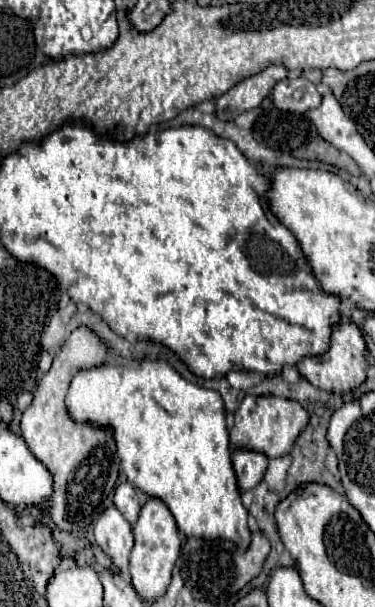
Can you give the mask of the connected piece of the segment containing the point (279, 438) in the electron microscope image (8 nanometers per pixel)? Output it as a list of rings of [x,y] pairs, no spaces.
[[[246,396],[240,408],[234,412],[234,426],[230,428],[230,448],[256,450],[266,454],[268,458],[288,456],[294,446],[294,440],[298,438],[306,422],[308,422],[306,410],[294,400],[278,396]]]

